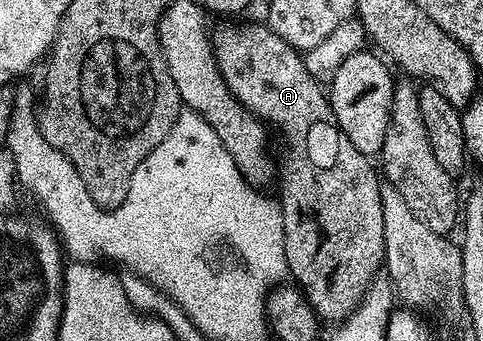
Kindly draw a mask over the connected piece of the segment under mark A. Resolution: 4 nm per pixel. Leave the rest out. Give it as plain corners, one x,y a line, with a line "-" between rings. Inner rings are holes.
229,21
226,27
221,27
212,32
213,52
217,58
219,69
223,73
223,81
227,81
227,89
242,103
255,118
268,125
274,132
281,134
281,139
285,142
285,156
279,159
279,183
281,179
281,195
279,202
281,205
281,216
283,217
283,233
285,234
285,256
289,265
289,275
295,280
296,286
305,295
306,301
313,307
319,320
332,325
340,324
348,315
356,311
361,299
369,291
369,286
378,278
385,261
385,238
383,237
383,209
381,208
381,189
383,186
382,176
378,168
371,164
370,156
364,155
348,140
348,137
340,129
339,121
336,120
332,111
330,96
326,88
307,69
302,52
295,50
291,45
271,30
264,22
261,23
237,23
241,21

